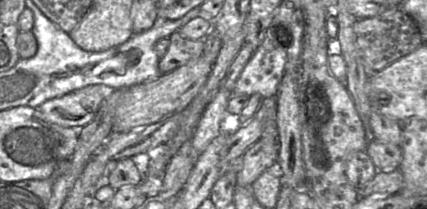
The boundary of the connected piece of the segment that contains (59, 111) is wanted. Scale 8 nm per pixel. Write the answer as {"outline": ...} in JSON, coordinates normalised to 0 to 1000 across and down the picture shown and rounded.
{"outline":[[[211,407],[152,455],[105,483],[89,522],[117,584],[148,608],[190,617],[215,579],[241,478],[253,455],[253,421],[241,407]]]}

